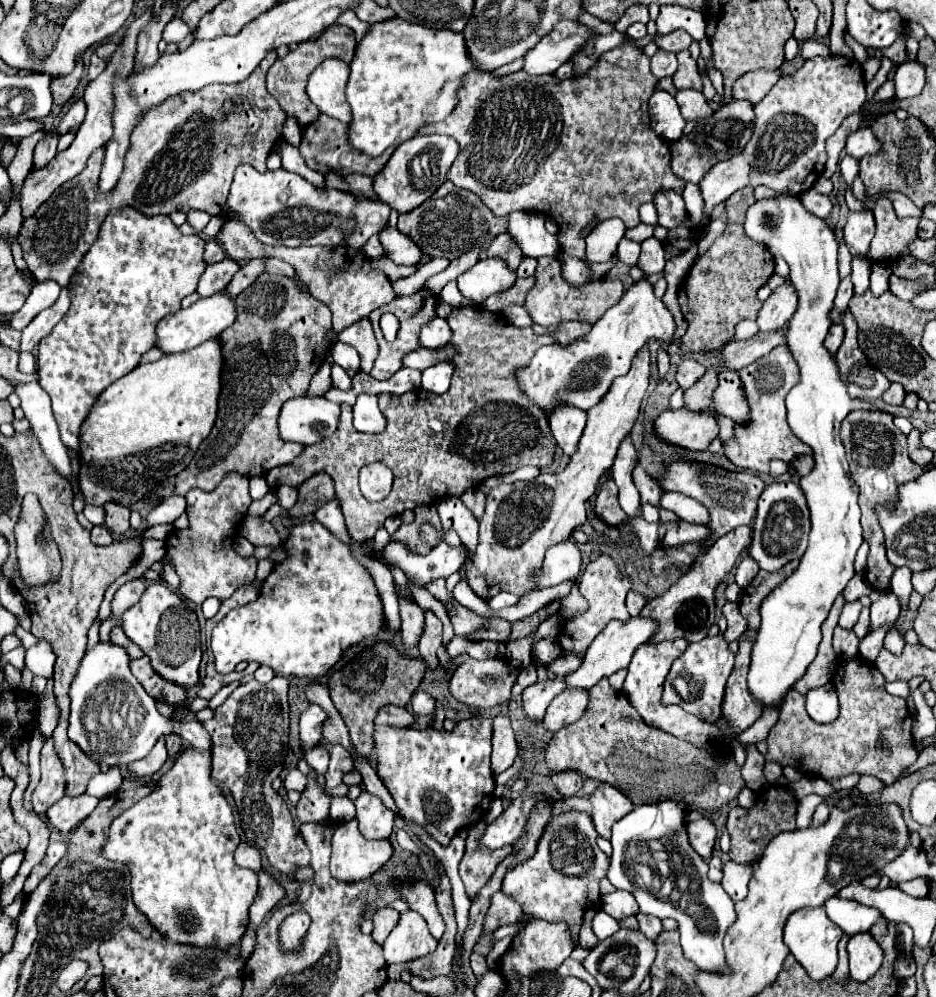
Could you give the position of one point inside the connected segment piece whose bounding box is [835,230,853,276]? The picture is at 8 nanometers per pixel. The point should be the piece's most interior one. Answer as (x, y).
(845, 256)

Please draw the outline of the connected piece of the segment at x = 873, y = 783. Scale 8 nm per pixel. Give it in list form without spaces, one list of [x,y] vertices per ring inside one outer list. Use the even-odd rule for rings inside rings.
[[[861,776],[857,788],[863,794],[875,794],[875,792],[881,792],[885,788],[885,784],[879,782],[879,778],[875,778],[875,776]]]

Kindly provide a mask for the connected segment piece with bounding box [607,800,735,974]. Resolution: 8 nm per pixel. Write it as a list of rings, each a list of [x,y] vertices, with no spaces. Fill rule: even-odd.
[[[665,800],[659,804],[637,806],[623,820],[619,820],[611,834],[613,854],[607,878],[615,888],[631,892],[643,914],[651,914],[661,920],[671,918],[673,914],[679,922],[683,954],[699,970],[727,974],[731,968],[727,968],[723,938],[735,920],[733,900],[721,884],[707,878],[707,862],[689,846],[685,812],[685,802]],[[649,842],[655,842],[655,846],[651,848]],[[675,848],[681,854],[681,872],[675,868]]]

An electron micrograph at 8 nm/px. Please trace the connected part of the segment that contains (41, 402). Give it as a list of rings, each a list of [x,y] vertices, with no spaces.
[[[39,382],[29,384],[13,384],[15,394],[21,398],[21,408],[25,418],[33,426],[33,434],[37,436],[45,456],[51,460],[51,466],[67,480],[73,478],[69,450],[61,442],[55,416],[51,410],[51,400]]]

